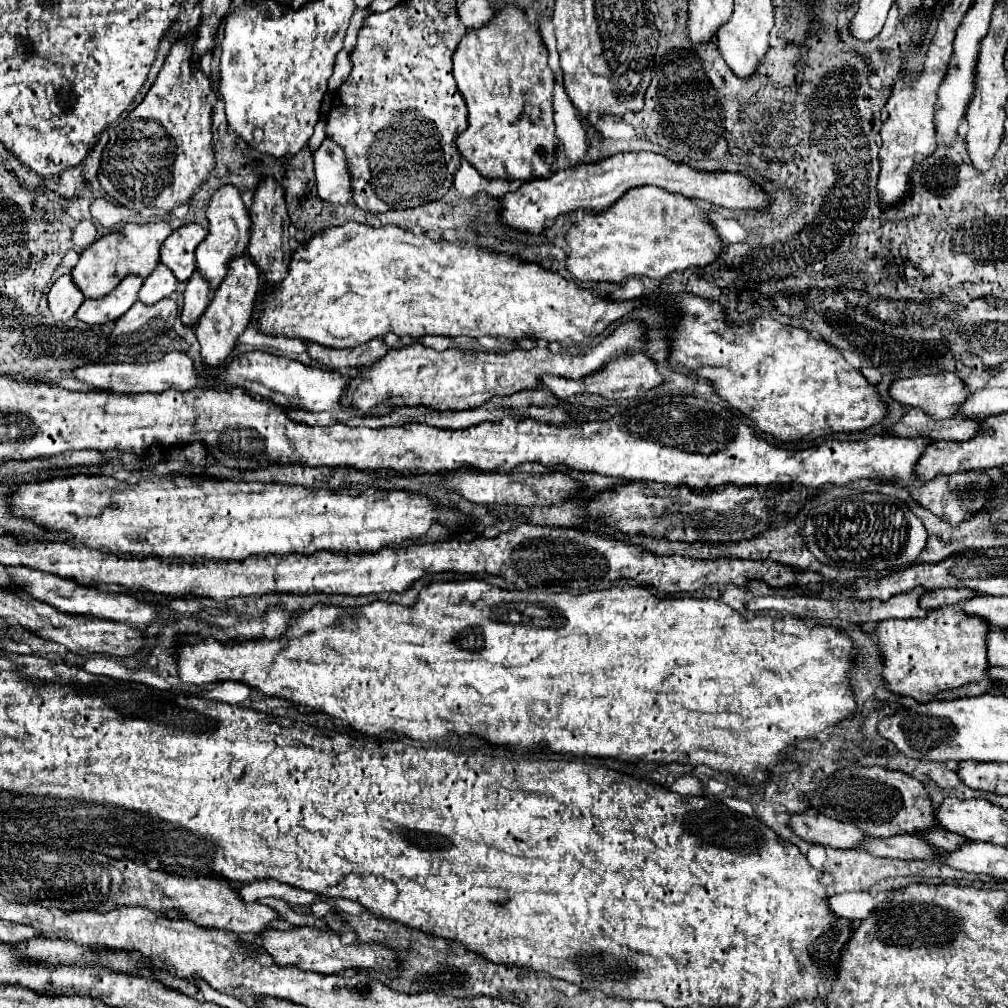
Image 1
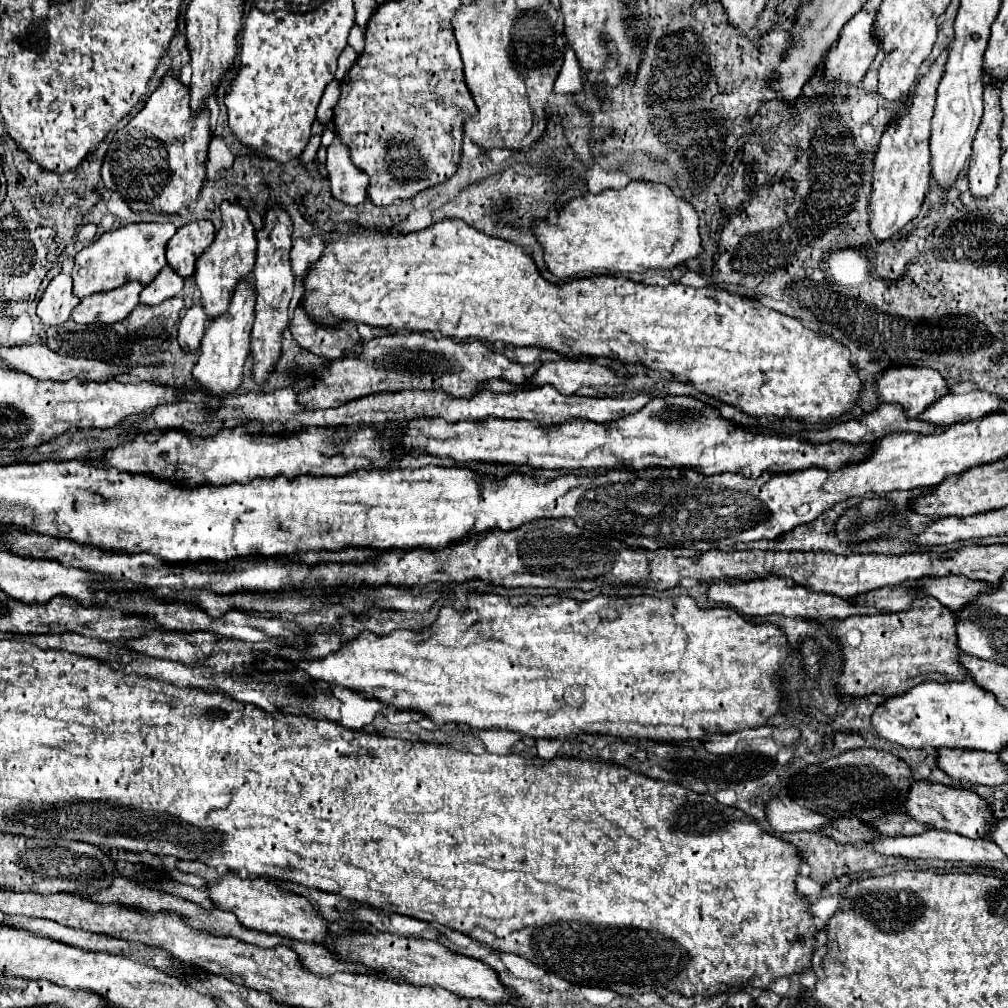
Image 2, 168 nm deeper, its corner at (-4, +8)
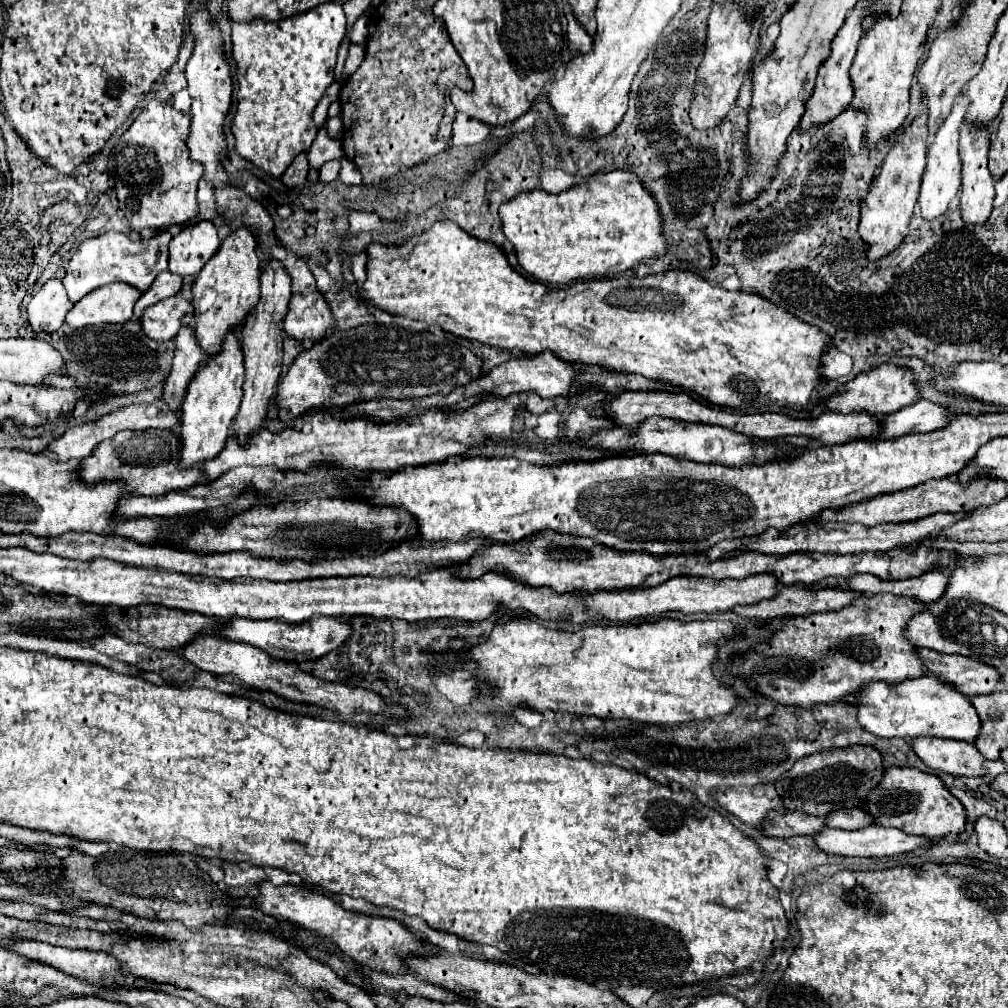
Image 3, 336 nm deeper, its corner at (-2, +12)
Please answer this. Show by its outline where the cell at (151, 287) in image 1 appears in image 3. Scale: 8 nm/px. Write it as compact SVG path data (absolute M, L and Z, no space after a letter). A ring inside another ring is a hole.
M162 271L154 283L150 285L148 291L142 293L142 297L136 301L134 305L134 315L140 317L140 311L144 311L144 307L150 307L152 303L158 303L160 299L166 299L170 295L176 295L182 287L182 277L174 275L170 271Z

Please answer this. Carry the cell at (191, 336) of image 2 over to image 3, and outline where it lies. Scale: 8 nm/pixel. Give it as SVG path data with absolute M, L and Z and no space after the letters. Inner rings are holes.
M182 327L174 339L176 351L174 351L174 363L172 371L164 383L164 399L172 409L178 409L184 399L184 389L188 387L192 373L202 363L202 349L198 347L196 333L192 327Z

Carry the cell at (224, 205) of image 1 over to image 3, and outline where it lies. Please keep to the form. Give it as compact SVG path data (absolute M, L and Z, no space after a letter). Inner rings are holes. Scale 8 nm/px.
M240 227L232 231L220 245L220 249L210 257L210 261L198 273L192 285L192 303L196 317L196 339L206 355L220 351L222 337L240 325L248 311L258 299L258 277L260 277L260 257L256 255L256 239L250 229Z

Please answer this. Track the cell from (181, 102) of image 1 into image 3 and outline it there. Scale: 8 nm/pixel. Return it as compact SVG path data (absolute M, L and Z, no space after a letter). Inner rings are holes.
M158 99L148 101L130 129L116 141L108 157L108 175L116 181L118 207L130 221L130 229L162 231L170 225L182 225L198 213L196 185L204 165L190 159L186 147L190 115Z

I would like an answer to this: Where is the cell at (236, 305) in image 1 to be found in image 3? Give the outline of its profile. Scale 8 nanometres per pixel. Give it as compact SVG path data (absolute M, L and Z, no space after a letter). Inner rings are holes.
M236 331L226 333L222 347L216 355L210 355L196 375L192 377L184 403L182 403L182 467L192 467L192 463L214 459L228 439L228 425L236 417L240 399L242 399L242 381L244 381L244 353Z

